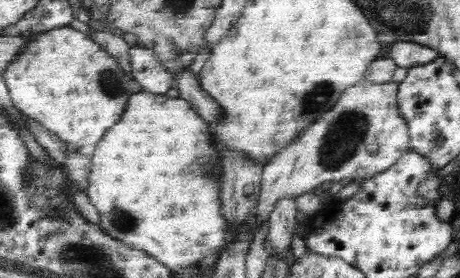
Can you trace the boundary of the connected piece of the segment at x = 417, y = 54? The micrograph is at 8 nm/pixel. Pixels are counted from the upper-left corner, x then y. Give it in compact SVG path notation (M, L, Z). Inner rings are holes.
M406 41L395 42L387 45L385 56L393 59L397 67L409 68L427 65L435 59L442 58L441 53L418 43L407 43Z

